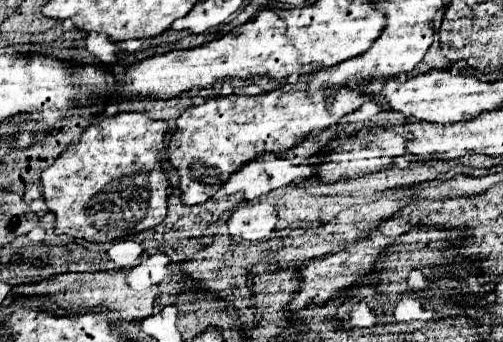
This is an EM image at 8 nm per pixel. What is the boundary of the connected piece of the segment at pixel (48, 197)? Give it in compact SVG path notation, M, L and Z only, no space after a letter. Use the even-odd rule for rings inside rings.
M123 112L113 118L105 118L99 124L91 124L73 150L61 154L41 176L43 198L47 210L55 214L55 234L67 234L73 238L85 238L89 242L115 242L137 234L147 228L155 228L167 216L167 190L169 178L161 170L165 162L165 120L149 120L145 114ZM151 174L151 180L127 180L123 176Z

